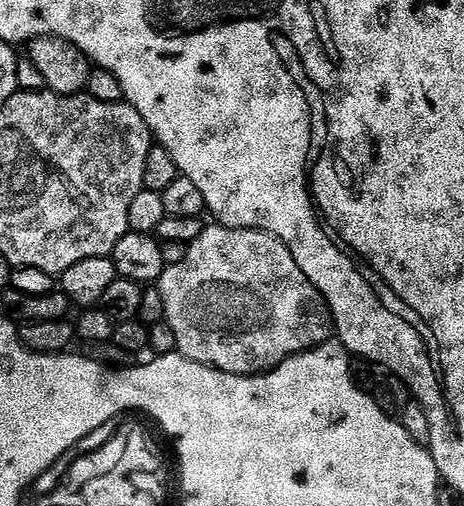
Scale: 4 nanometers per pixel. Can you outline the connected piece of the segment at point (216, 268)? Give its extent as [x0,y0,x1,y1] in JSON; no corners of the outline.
[156,225,332,375]

